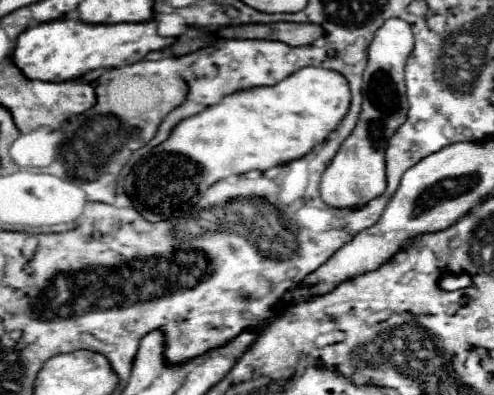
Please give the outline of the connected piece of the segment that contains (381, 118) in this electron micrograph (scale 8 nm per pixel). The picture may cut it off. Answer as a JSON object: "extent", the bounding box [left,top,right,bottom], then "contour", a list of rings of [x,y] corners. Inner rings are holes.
{"extent":[320,19,414,207],"contour":[[[388,19],[374,33],[368,45],[368,65],[364,69],[362,83],[362,111],[354,131],[344,139],[340,151],[328,163],[322,173],[320,195],[330,207],[362,207],[368,199],[374,199],[386,189],[386,167],[384,151],[388,139],[404,123],[408,111],[406,87],[404,87],[404,65],[412,53],[414,37],[412,29],[402,19]]]}

